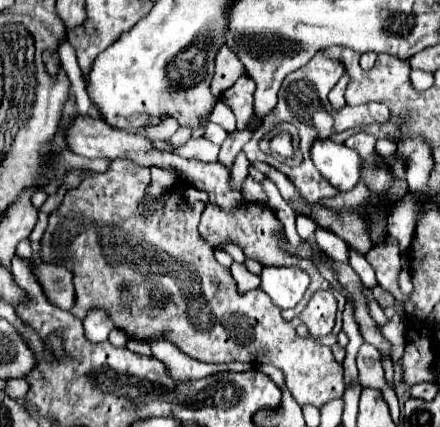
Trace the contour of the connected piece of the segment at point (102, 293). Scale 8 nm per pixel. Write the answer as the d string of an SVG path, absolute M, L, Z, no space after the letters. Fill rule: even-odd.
M113 160L105 172L83 170L81 184L77 188L69 188L63 204L57 212L49 216L49 226L41 238L41 260L43 262L61 262L73 270L73 284L79 298L71 308L71 314L77 318L85 318L91 308L105 308L115 326L121 328L129 338L153 340L161 330L167 332L169 340L183 350L187 356L197 358L201 362L249 362L253 366L273 364L283 370L287 388L299 406L313 404L323 406L333 398L343 396L343 368L335 362L331 348L321 346L317 342L319 336L331 332L335 324L337 302L333 302L333 294L319 290L313 294L313 300L293 322L285 322L281 318L279 308L263 294L261 288L239 292L231 272L221 266L213 258L213 248L199 236L197 224L205 210L205 202L187 204L175 190L161 196L149 212L137 212L137 204L143 198L149 186L149 170L125 160ZM127 282L131 288L129 304L121 304L119 286ZM305 324L309 328L309 336L301 338L297 334L297 326Z

